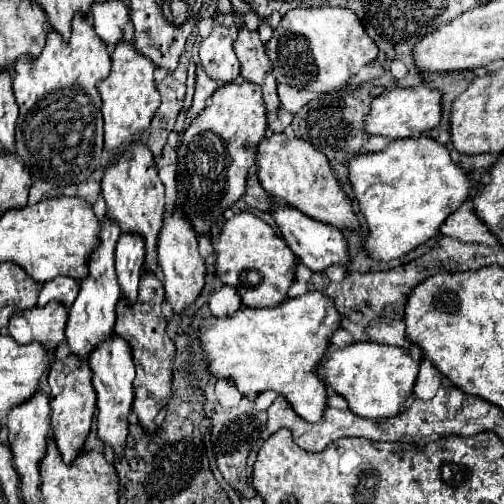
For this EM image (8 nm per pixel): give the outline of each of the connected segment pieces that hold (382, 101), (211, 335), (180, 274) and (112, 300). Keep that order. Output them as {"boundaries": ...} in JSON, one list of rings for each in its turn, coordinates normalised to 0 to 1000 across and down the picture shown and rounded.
{"boundaries":[[[[849,171],[782,175],[742,194],[734,226],[726,230],[726,262],[738,270],[770,274],[817,274],[845,258],[857,258],[877,238],[877,183]]],[[[607,579],[603,587],[575,591],[548,611],[476,611],[464,627],[440,631],[413,631],[397,651],[397,679],[405,698],[413,702],[413,734],[429,750],[456,750],[468,758],[472,774],[484,786],[508,786],[524,774],[548,774],[560,782],[575,806],[607,833],[607,837],[635,837],[643,813],[651,806],[647,762],[631,746],[627,726],[643,714],[655,671],[679,651],[679,623],[647,583]]],[[[329,425],[325,433],[325,448],[313,468],[313,524],[325,544],[329,599],[341,607],[345,623],[361,623],[393,595],[409,563],[409,524],[393,500],[393,476],[385,456],[377,456],[377,444],[361,440],[353,425]]],[[[202,437],[202,456],[198,456],[198,476],[202,484],[190,492],[183,504],[175,532],[179,544],[159,560],[159,583],[147,599],[147,607],[135,615],[135,643],[131,643],[131,675],[139,687],[139,698],[155,710],[175,710],[198,683],[222,675],[226,663],[226,643],[230,643],[230,603],[238,591],[238,567],[230,556],[230,536],[226,536],[226,488],[234,480],[234,456]]]]}

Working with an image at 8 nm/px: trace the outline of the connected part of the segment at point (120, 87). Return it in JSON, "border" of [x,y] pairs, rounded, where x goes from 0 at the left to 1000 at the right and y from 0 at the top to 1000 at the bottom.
{"border":[[[242,83],[222,103],[218,151],[194,167],[202,190],[202,230],[206,230],[206,298],[230,302],[258,270],[290,262],[298,254],[302,230],[317,206],[317,187],[306,175],[306,127],[282,107],[266,107],[262,87]]]}

